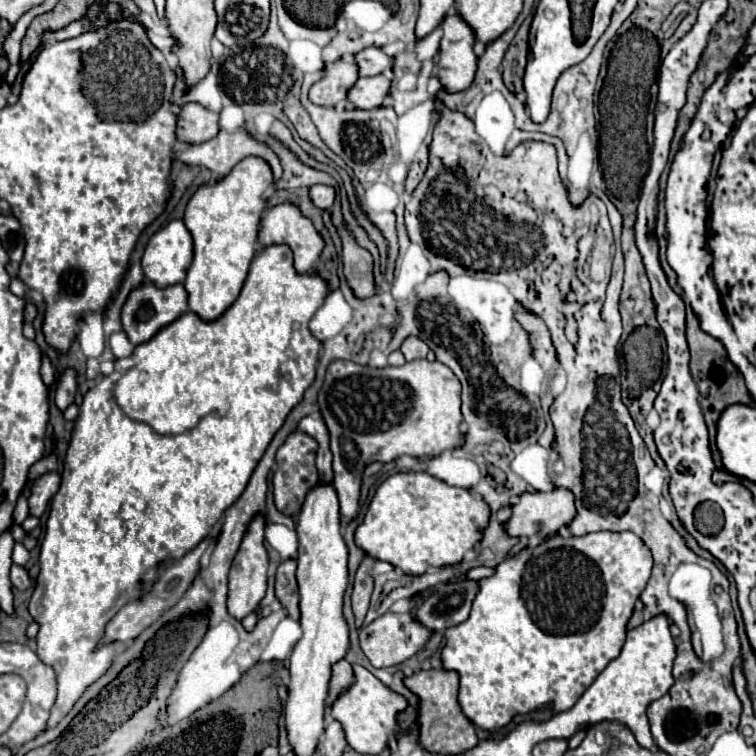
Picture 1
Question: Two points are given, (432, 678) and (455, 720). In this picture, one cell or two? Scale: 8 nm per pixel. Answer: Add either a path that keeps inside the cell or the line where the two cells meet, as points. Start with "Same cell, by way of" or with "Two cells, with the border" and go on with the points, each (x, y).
Same cell, by way of (439, 702)

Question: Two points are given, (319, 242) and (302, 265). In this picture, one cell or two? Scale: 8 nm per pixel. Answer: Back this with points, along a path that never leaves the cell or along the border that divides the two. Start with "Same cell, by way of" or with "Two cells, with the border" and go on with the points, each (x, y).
Same cell, by way of (311, 254)

